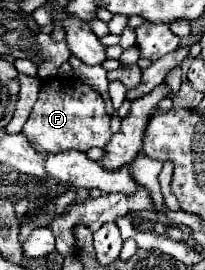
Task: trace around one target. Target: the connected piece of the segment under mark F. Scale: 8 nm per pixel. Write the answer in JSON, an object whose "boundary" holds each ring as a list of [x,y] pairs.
{"boundary":[[[56,78],[50,82],[50,86],[46,82],[22,132],[38,152],[52,152],[52,154],[64,150],[86,152],[92,146],[104,148],[112,138],[110,114],[106,112],[102,96],[90,86],[82,84],[78,78]]]}

